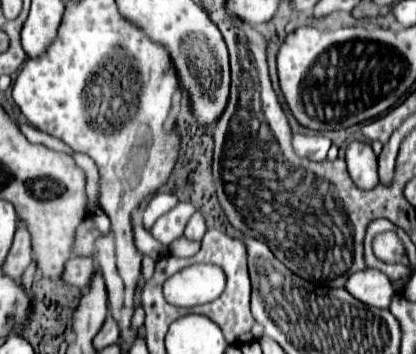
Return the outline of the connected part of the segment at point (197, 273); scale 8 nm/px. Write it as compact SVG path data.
M194 264L164 282L164 298L174 306L200 306L224 292L226 274L214 264Z

